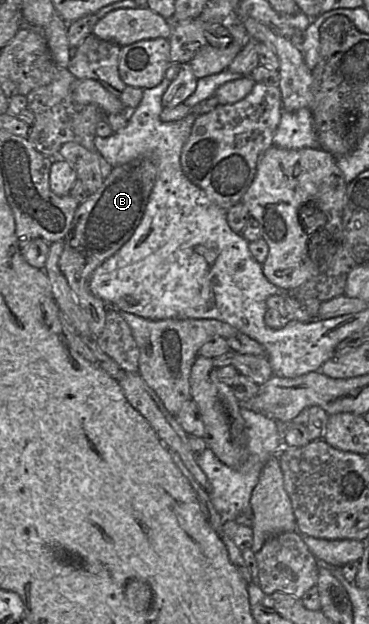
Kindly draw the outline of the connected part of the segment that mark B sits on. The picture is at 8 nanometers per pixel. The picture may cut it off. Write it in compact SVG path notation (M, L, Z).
M138 158L113 167L101 187L78 205L69 233L64 239L59 268L85 314L94 338L104 328L108 306L92 294L88 286L89 279L94 270L114 255L133 235L143 217L156 174L156 165L149 158Z

